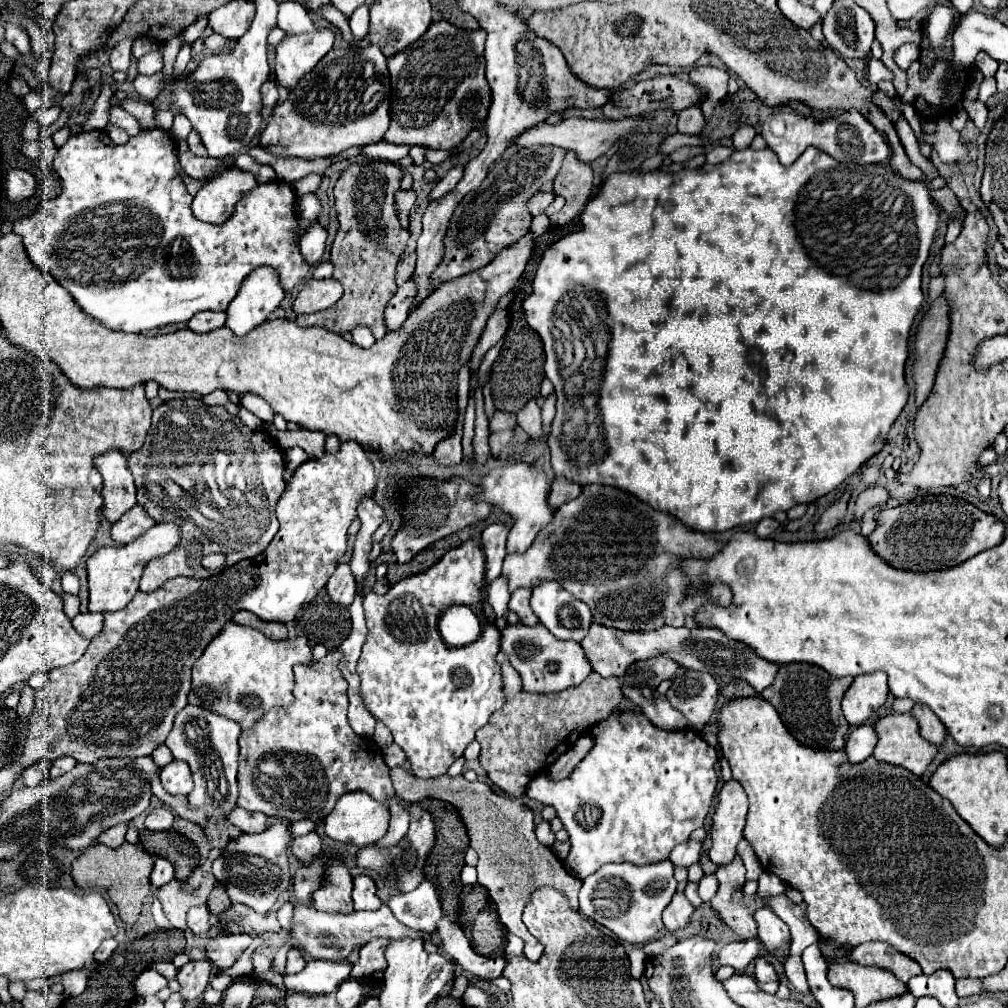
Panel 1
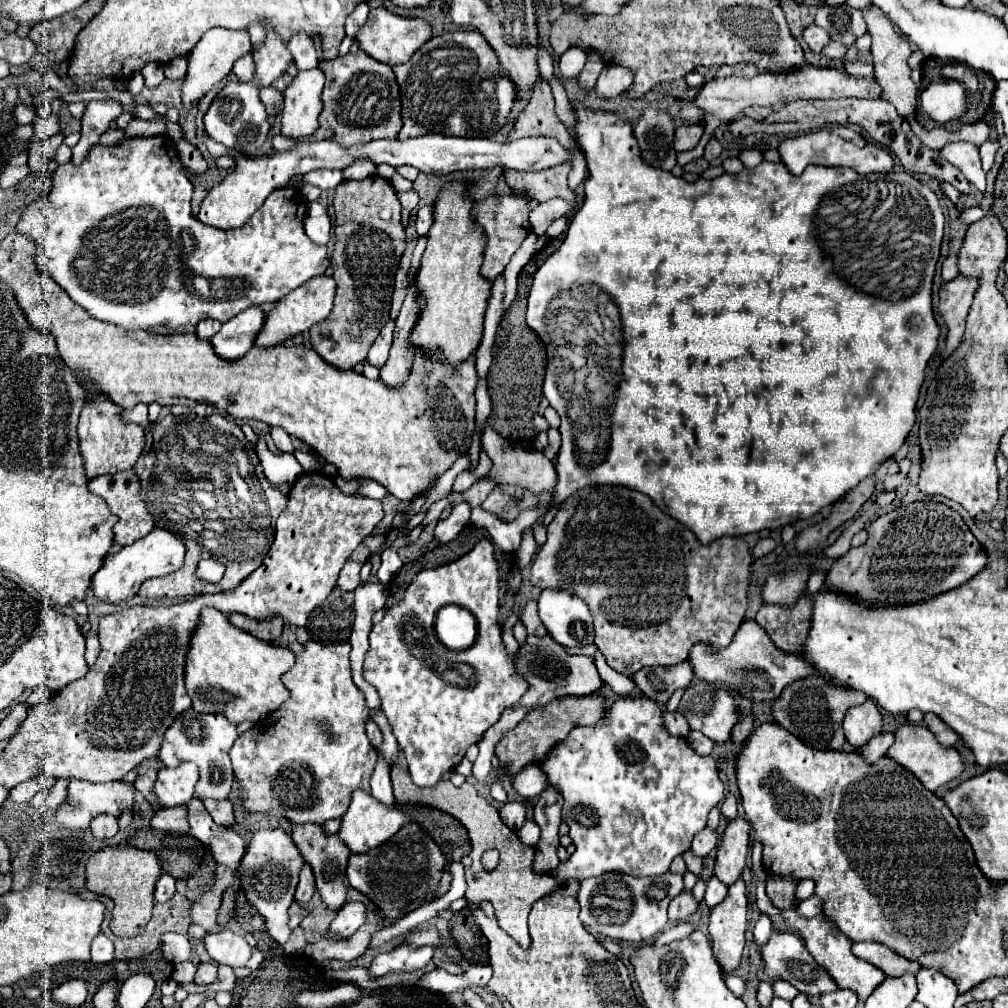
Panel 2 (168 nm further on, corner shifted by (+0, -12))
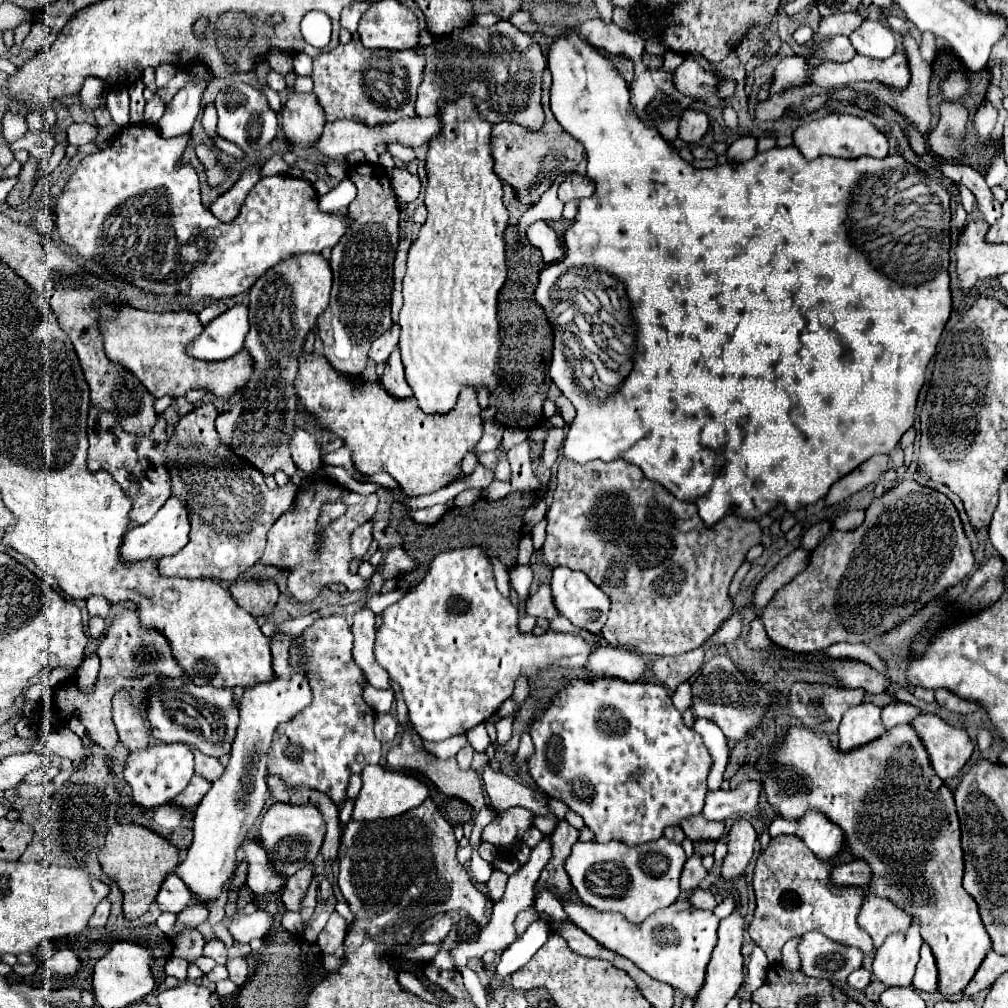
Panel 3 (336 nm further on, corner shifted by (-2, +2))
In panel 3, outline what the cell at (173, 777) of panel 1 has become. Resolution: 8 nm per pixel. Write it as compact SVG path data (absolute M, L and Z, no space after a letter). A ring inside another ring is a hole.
M150 744L140 752L130 752L122 770L124 780L132 788L132 798L142 808L156 808L172 802L190 782L194 774L194 756L186 744Z

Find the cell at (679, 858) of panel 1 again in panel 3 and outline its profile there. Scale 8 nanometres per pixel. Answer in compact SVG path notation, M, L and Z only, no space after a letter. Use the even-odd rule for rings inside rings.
M746 780L734 790L716 790L706 796L702 814L710 821L727 821L737 814L758 814L758 796L762 790L760 780Z

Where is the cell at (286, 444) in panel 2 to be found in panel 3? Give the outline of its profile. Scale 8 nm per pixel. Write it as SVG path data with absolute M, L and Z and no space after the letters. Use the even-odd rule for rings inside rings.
M296 428L292 442L292 460L298 470L306 472L308 476L320 476L320 446L312 434L308 434L302 428Z

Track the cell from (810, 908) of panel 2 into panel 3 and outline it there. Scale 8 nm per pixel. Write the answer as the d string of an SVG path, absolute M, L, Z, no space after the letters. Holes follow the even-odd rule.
M852 860L848 864L840 864L832 870L832 884L846 886L862 886L872 878L872 872L864 860Z

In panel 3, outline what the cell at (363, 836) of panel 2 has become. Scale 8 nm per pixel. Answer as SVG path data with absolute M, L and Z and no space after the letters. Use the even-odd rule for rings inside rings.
M368 766L362 772L362 790L356 798L352 818L354 820L378 820L378 818L394 818L416 806L420 806L428 798L428 786L416 776L408 776L406 772L386 770L384 766Z

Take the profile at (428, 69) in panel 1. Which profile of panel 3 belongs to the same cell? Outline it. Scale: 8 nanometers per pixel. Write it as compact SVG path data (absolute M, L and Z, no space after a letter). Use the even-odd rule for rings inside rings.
M498 22L490 28L472 24L420 50L426 58L426 68L424 82L418 88L418 116L436 116L436 102L440 98L470 94L476 98L478 112L492 124L508 120L528 128L530 132L544 126L540 86L546 60L540 46L528 32L512 26L510 22Z

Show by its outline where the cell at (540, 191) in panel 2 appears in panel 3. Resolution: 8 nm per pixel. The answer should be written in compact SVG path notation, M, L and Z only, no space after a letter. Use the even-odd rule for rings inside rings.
M548 70L544 72L544 82L542 82L542 106L546 110L546 124L540 132L526 132L520 124L514 122L500 122L494 124L494 134L492 134L492 154L494 154L494 172L508 182L516 198L524 206L534 206L536 200L552 186L552 178L542 178L542 164L580 164L584 158L584 146L570 136L554 118L550 112L548 104L548 92L550 92L550 74Z

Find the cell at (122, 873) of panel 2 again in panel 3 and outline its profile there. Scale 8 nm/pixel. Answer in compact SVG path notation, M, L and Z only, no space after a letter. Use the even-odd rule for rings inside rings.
M114 824L108 830L106 844L102 846L98 860L102 864L104 874L108 874L122 890L124 894L124 916L126 920L140 918L148 906L156 900L158 890L168 874L174 872L174 868L180 862L180 852L174 844L170 844L160 834L136 826L136 824Z

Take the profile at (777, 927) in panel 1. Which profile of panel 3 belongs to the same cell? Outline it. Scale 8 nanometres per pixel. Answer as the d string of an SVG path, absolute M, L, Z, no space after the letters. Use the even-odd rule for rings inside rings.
M806 932L798 946L802 970L808 976L844 982L850 972L864 966L864 954L858 948L836 944L822 932Z

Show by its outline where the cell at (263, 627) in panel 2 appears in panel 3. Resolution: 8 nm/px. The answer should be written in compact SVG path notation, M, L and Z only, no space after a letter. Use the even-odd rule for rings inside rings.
M238 578L230 586L230 594L252 616L268 614L280 596L278 586L270 578Z

